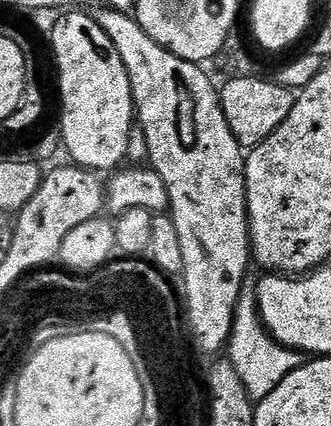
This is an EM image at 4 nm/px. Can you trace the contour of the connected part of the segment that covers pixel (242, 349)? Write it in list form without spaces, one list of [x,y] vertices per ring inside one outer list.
[[[245,287],[240,292],[240,298],[236,304],[236,318],[232,324],[232,330],[228,336],[226,346],[227,360],[231,361],[234,371],[238,371],[238,379],[242,379],[242,387],[252,396],[253,402],[259,403],[290,375],[302,363],[301,354],[295,349],[287,349],[279,345],[268,333],[266,326],[260,322],[260,308],[256,305],[256,290]]]

